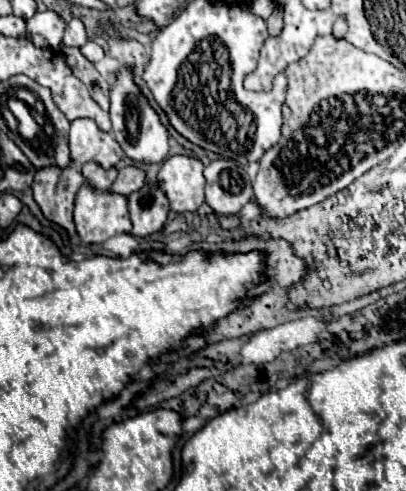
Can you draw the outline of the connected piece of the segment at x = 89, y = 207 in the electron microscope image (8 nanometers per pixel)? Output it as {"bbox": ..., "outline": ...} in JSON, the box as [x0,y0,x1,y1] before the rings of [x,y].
{"bbox":[74,184,132,244],"outline":[[[84,184],[76,196],[74,222],[82,242],[104,244],[114,234],[132,230],[128,198],[114,192],[98,192]]]}

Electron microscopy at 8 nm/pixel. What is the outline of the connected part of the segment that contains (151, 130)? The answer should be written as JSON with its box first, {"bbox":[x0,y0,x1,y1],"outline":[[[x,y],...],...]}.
{"bbox":[110,66,170,162],"outline":[[[122,66],[110,84],[110,120],[112,134],[122,146],[124,154],[134,162],[164,162],[168,156],[170,134],[160,122],[158,112],[150,106],[150,100],[140,92],[138,84],[132,80],[132,68]]]}

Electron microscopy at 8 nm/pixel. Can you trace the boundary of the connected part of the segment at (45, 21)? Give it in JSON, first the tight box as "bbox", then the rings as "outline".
{"bbox":[28,10,66,50],"outline":[[[54,10],[36,12],[36,14],[28,20],[28,36],[30,36],[30,40],[32,40],[38,48],[58,50],[58,46],[60,46],[60,42],[62,42],[64,28],[66,28],[64,18],[62,18],[58,12],[54,12]]]}

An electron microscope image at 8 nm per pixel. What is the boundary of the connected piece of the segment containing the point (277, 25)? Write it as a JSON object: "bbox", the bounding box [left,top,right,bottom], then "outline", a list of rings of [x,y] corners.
{"bbox":[266,2,282,36],"outline":[[[274,2],[274,10],[270,14],[270,18],[266,20],[266,26],[268,26],[268,34],[270,36],[278,36],[282,32],[282,6]]]}

